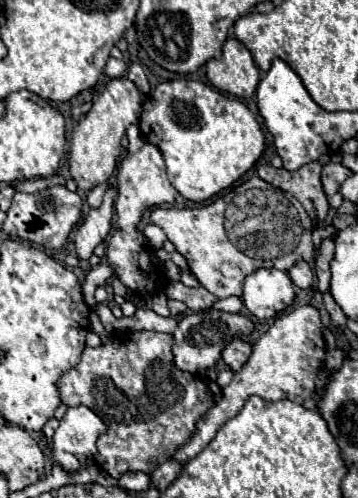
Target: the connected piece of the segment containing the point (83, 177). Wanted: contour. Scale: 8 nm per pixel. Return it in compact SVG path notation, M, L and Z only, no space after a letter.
M127 76L113 78L105 86L105 90L97 96L91 112L75 126L73 138L71 138L69 172L71 172L71 178L79 184L79 188L91 190L95 184L107 182L113 176L117 168L117 158L121 154L121 138L125 136L131 124L139 122L143 100L145 100L145 94Z

